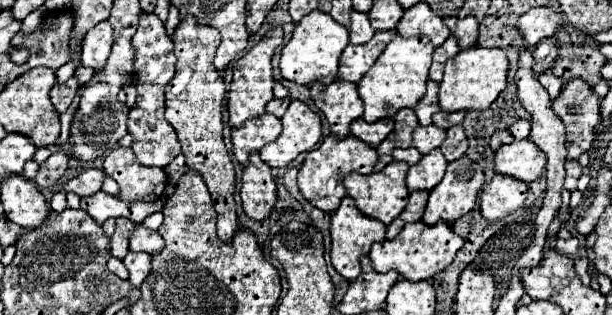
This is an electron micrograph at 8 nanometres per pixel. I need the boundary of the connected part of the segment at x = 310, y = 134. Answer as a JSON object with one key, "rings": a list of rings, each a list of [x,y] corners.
{"rings":[[[293,100],[289,104],[281,122],[281,136],[259,150],[261,160],[269,168],[285,168],[301,152],[311,150],[321,138],[321,116],[299,100]]]}

